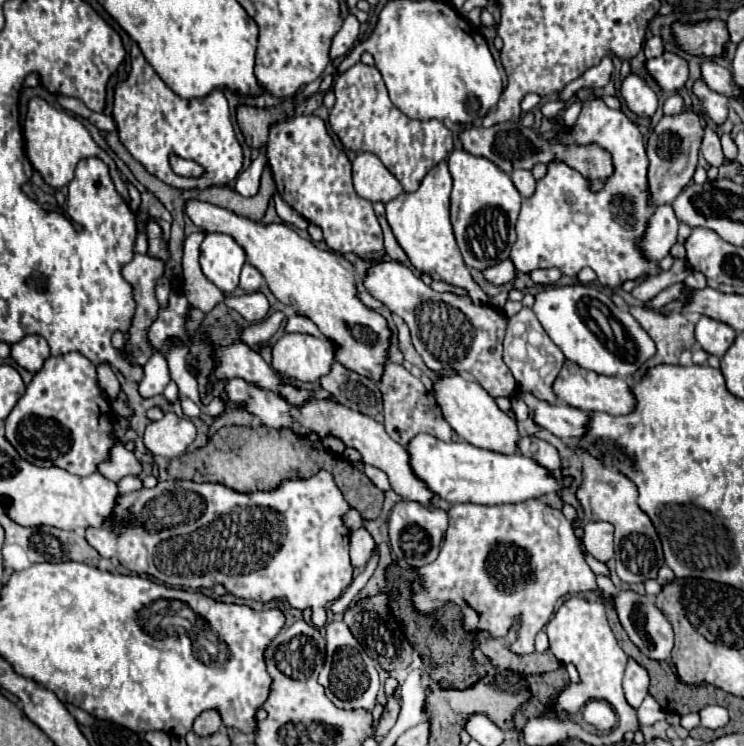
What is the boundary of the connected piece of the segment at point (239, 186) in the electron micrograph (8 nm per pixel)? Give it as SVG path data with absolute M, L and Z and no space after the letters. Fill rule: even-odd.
M260 153L258 157L252 161L252 165L236 177L234 191L240 193L240 195L244 195L244 197L252 197L254 193L258 193L258 187L260 187L260 175L262 175L262 169L264 169L266 164L266 155Z

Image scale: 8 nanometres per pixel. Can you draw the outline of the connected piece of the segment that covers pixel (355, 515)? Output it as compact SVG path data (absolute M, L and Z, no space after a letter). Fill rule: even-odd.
M350 509L346 513L346 517L342 517L342 521L344 521L346 529L350 529L350 531L356 531L356 529L360 529L360 527L366 525L366 519L356 509Z

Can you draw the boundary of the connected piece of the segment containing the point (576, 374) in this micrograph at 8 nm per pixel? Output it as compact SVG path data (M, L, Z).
M568 359L564 361L564 367L554 383L554 391L556 391L560 401L564 401L576 409L588 411L588 413L604 411L610 415L626 415L626 413L632 413L636 407L636 397L632 393L632 387L624 379L598 375L594 371L582 369L580 365L576 365L574 361L568 361Z

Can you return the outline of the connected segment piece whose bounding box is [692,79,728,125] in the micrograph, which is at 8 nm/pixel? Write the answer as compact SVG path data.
M698 79L692 87L692 91L698 95L698 99L704 105L706 115L710 117L712 123L722 125L728 119L728 99L722 97L720 93L714 93L702 79Z

